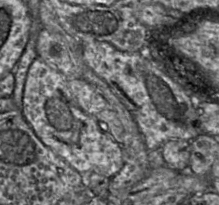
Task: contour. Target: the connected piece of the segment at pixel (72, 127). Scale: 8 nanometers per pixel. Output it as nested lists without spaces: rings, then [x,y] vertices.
[[[40,58],[28,69],[20,111],[42,143],[80,174],[95,172],[111,179],[123,167],[122,146],[81,110],[66,78]]]

